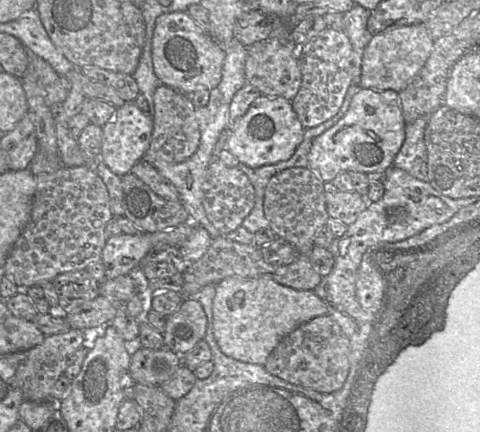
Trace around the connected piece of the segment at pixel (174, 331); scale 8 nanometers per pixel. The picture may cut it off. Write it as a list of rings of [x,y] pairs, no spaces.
[[[184,299],[180,307],[166,317],[164,347],[178,355],[185,355],[204,339],[207,318],[201,304],[194,299]]]

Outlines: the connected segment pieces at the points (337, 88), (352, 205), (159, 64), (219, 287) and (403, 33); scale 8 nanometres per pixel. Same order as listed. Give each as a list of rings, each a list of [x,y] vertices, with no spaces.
[[[326,27],[298,47],[296,59],[301,72],[301,84],[291,104],[302,126],[311,128],[334,116],[344,101],[351,84],[352,45],[343,30]]]
[[[324,182],[325,202],[329,217],[346,225],[353,223],[368,201],[355,191],[340,191],[331,182]]]
[[[185,11],[161,14],[155,21],[152,37],[154,73],[160,82],[190,97],[199,88],[212,90],[222,77],[225,51]]]
[[[227,277],[216,284],[212,303],[213,334],[222,351],[235,360],[264,365],[278,343],[303,323],[325,315],[327,309],[313,290],[297,290],[270,278]]]
[[[422,23],[390,26],[372,34],[362,55],[360,87],[401,91],[423,67],[432,47],[433,39]]]

